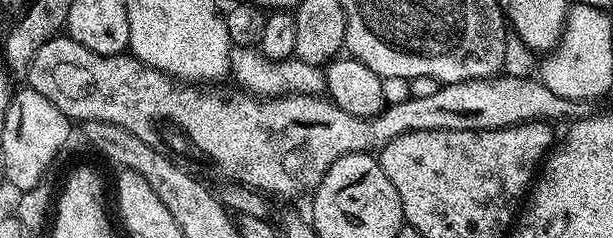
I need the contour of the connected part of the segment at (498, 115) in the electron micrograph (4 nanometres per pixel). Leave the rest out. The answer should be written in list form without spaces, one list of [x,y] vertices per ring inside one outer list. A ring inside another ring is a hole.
[[[68,34],[56,35],[44,42],[40,50],[36,50],[28,84],[36,90],[36,94],[44,94],[44,98],[48,98],[48,102],[52,102],[52,106],[70,117],[71,121],[112,122],[116,126],[124,126],[128,134],[136,134],[140,142],[154,140],[154,132],[150,132],[150,120],[154,120],[154,116],[174,116],[174,120],[182,120],[182,128],[186,128],[186,132],[190,132],[190,136],[198,140],[198,148],[202,148],[202,152],[210,152],[209,167],[214,167],[223,176],[223,181],[242,184],[270,198],[277,198],[281,192],[313,193],[322,183],[332,162],[357,152],[377,153],[385,144],[392,142],[392,138],[400,138],[400,134],[416,130],[490,132],[494,128],[529,124],[536,119],[547,122],[567,119],[566,121],[573,122],[593,116],[596,112],[595,105],[589,100],[569,100],[560,98],[560,94],[552,94],[552,90],[548,90],[548,86],[544,86],[541,79],[499,74],[488,80],[462,80],[458,84],[444,84],[439,86],[436,94],[428,94],[425,98],[411,96],[404,102],[387,104],[374,116],[357,116],[340,110],[340,106],[336,106],[322,94],[263,98],[237,86],[214,88],[218,86],[183,82],[159,68],[148,66],[143,60],[137,60],[133,54],[96,54],[88,50],[88,46],[80,46],[80,42],[76,42]]]

